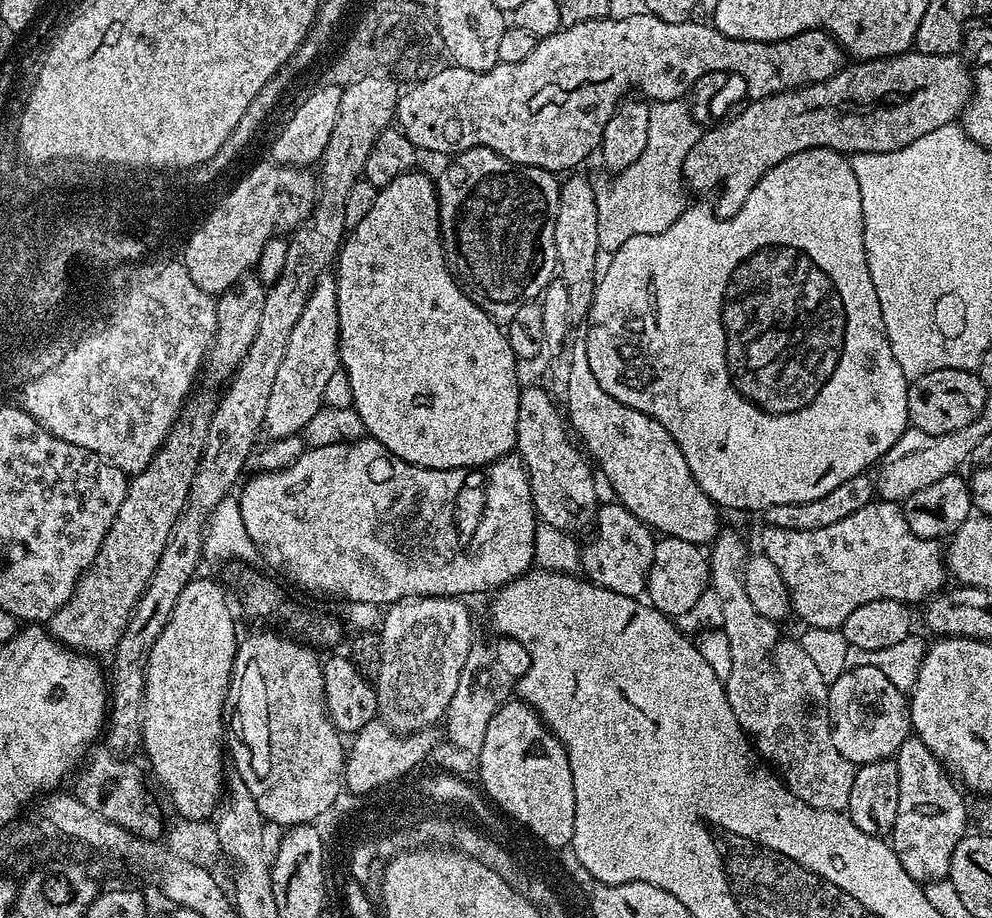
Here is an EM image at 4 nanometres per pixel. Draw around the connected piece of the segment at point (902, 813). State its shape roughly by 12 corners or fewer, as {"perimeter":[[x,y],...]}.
{"perimeter":[[915,734],[890,837],[917,882],[945,879],[970,808]]}

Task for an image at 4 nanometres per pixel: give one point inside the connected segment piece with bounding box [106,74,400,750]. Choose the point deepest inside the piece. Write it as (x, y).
(368, 108)

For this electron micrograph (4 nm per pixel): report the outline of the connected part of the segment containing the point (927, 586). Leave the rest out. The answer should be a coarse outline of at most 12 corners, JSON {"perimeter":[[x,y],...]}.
{"perimeter":[[895,500],[822,530],[765,529],[794,616],[840,630],[858,606],[916,606],[946,556]]}

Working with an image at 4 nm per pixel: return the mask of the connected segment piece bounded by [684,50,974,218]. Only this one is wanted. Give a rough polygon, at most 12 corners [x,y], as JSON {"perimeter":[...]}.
{"perimeter":[[909,50],[752,100],[684,183],[731,218],[802,150],[902,150],[961,119],[974,76]]}

